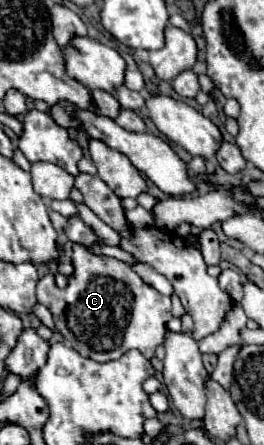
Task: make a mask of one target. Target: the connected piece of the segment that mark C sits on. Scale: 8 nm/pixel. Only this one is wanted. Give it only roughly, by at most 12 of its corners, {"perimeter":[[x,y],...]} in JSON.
{"perimeter":[[73,244],[65,288],[37,282],[65,344],[153,358],[171,298]]}

